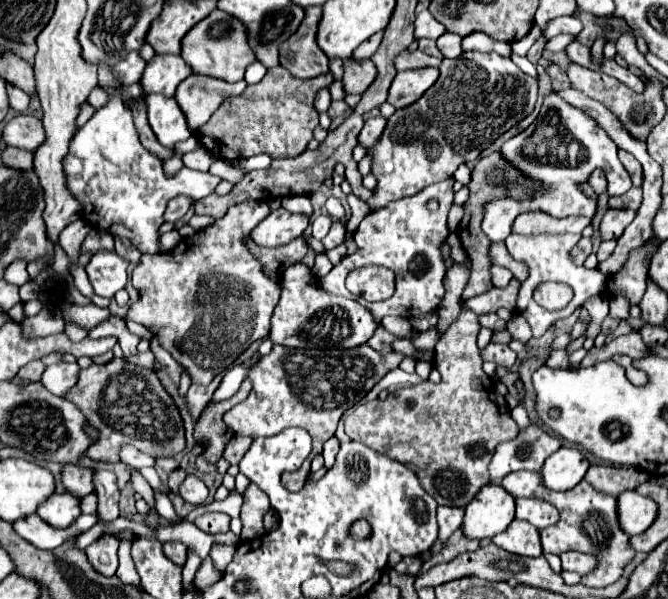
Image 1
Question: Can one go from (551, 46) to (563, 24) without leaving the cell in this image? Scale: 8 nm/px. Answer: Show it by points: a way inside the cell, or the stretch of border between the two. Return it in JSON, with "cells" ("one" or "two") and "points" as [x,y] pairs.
{"cells":"two","points":[[546,40],[552,39],[553,37],[559,36],[560,34],[569,34],[572,36],[576,36]]}

